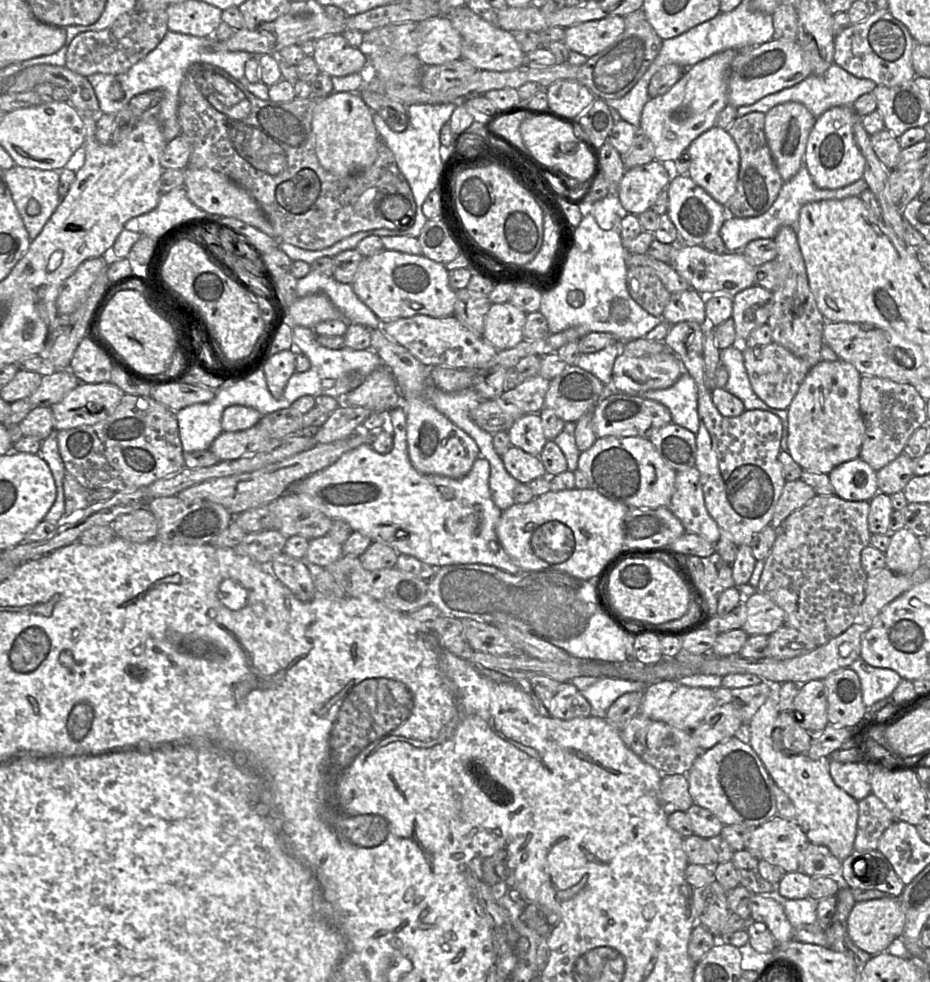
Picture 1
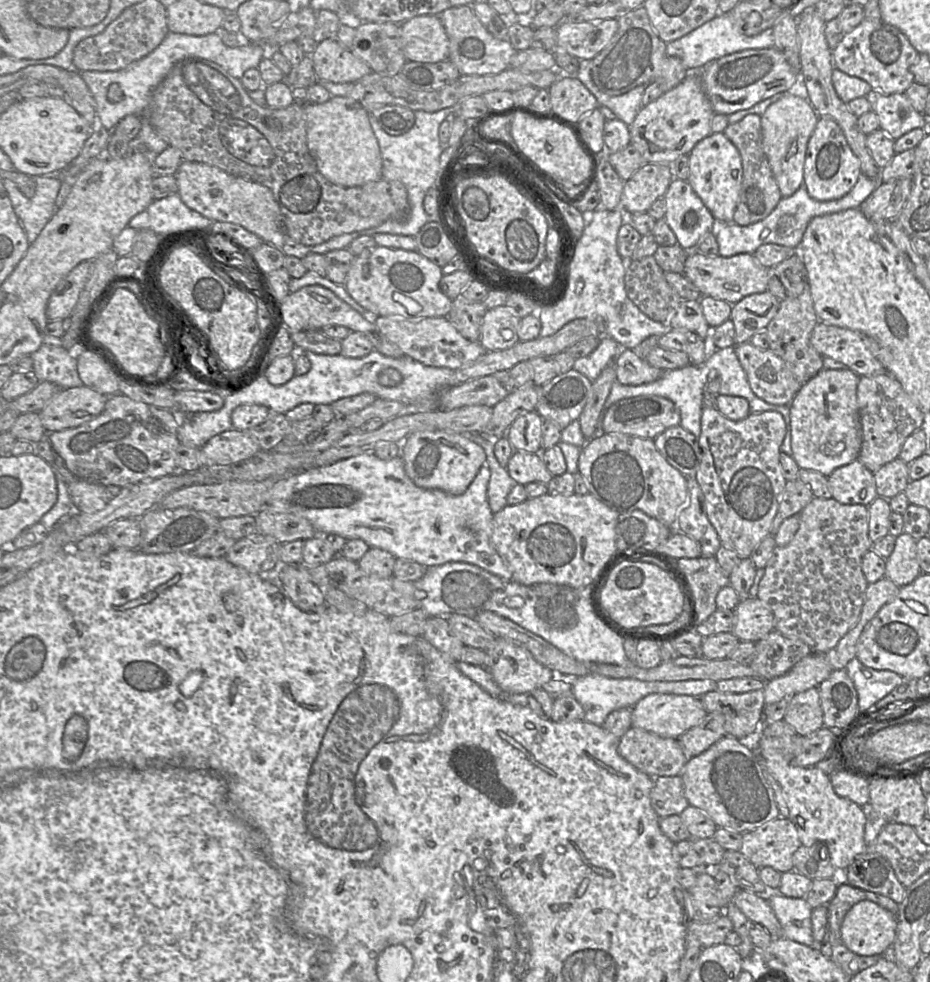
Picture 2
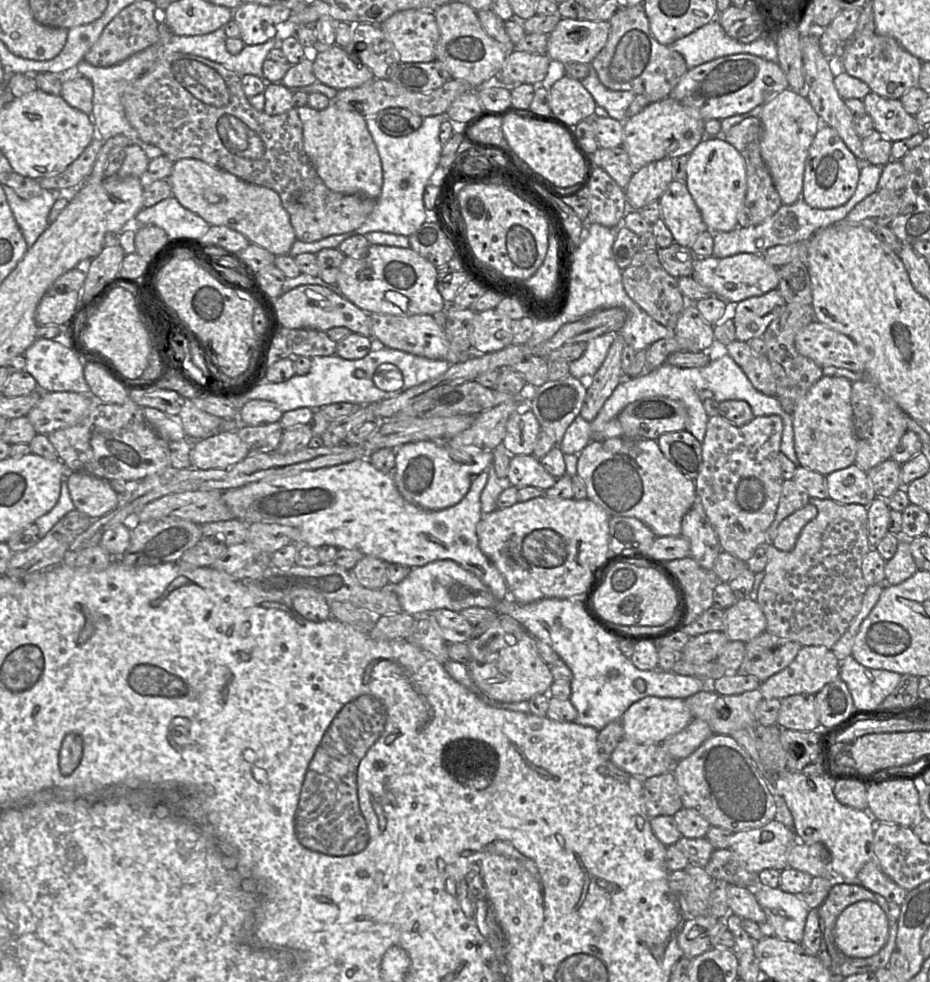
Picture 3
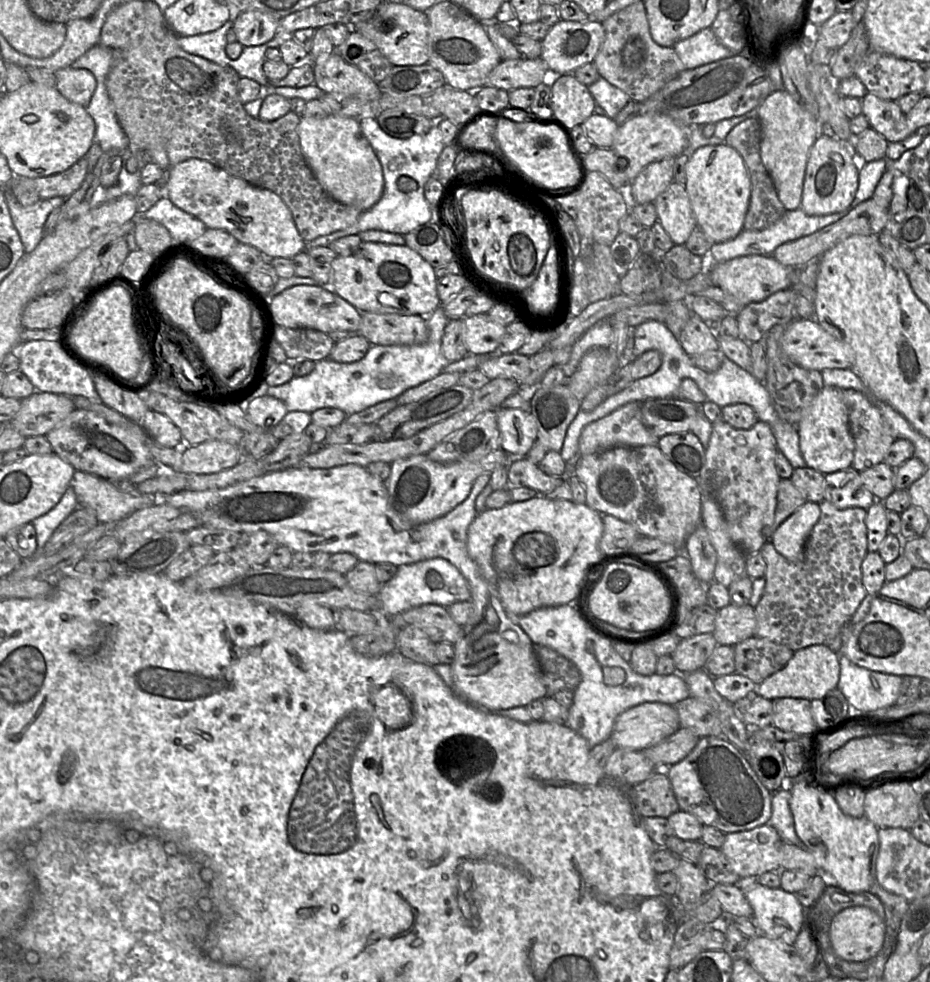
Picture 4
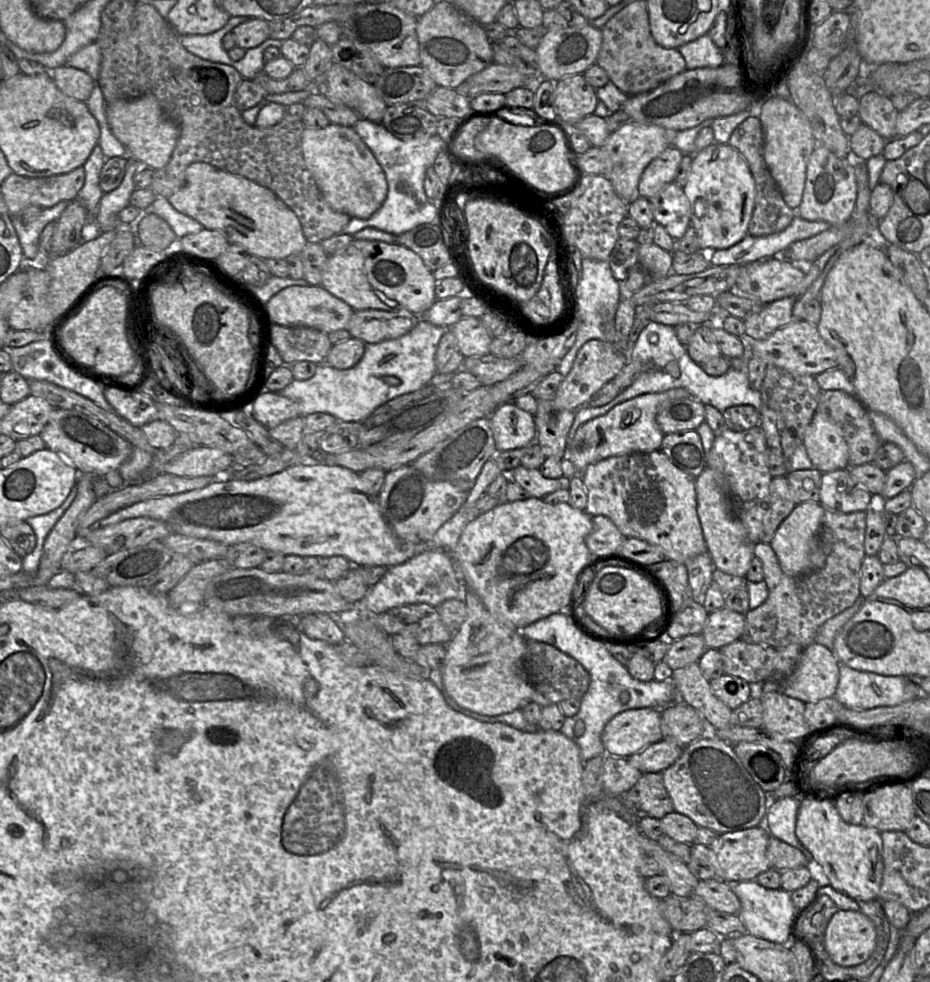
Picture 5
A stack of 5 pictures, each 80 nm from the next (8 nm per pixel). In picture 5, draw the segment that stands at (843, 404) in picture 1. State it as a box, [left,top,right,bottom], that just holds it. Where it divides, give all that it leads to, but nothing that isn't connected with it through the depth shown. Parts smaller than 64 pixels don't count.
[803,413,848,472]

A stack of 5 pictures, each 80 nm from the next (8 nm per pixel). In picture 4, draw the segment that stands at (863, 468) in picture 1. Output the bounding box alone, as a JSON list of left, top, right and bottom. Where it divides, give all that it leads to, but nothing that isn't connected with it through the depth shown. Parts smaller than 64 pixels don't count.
[825,466,875,510]

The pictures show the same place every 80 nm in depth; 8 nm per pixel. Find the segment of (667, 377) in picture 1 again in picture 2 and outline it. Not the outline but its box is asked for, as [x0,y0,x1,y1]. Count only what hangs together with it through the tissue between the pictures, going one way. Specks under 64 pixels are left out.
[615,349,663,385]

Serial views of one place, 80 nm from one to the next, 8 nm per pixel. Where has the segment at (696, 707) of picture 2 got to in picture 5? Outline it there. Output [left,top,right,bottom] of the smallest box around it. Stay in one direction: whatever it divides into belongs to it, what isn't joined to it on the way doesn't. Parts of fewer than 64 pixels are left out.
[601,708,663,757]

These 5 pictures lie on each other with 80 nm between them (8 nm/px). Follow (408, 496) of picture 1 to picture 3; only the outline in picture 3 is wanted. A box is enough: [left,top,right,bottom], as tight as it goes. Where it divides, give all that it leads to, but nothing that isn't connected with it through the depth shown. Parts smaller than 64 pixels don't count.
[222,458,509,600]

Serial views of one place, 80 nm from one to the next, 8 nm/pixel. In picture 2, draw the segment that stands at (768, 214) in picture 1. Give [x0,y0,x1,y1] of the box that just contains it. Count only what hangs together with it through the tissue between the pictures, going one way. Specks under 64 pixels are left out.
[711,169,882,257]

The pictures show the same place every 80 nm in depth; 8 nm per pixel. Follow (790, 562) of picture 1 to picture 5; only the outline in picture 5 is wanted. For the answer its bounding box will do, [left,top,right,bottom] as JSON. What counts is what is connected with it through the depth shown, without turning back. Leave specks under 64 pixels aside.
[741,510,866,647]

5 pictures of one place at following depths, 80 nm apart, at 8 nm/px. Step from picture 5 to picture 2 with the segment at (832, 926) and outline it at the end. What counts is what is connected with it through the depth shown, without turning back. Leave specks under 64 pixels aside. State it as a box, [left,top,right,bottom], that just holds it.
[840,900,897,954]

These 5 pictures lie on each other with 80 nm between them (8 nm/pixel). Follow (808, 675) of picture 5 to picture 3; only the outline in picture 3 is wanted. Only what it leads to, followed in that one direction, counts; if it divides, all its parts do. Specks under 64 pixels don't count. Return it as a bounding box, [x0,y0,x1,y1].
[759,646,840,700]

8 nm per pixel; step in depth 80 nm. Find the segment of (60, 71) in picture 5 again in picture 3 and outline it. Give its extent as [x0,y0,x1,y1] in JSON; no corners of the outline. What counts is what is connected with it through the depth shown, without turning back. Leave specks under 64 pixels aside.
[62,74,93,115]

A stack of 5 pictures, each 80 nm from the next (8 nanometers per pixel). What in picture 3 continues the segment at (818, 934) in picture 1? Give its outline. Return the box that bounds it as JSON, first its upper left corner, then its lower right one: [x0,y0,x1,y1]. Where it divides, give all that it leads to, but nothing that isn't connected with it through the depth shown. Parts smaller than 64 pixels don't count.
[754,887,809,944]

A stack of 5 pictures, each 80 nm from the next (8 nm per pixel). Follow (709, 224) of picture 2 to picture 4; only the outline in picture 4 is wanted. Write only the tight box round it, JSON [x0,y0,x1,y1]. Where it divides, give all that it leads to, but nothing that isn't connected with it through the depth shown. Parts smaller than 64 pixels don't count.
[655,181,697,245]

